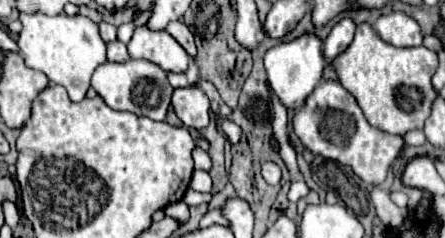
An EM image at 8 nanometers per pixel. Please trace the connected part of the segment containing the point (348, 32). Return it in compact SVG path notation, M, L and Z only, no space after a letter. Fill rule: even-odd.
M353 18L339 20L333 26L333 30L329 32L329 36L325 40L325 56L327 56L327 68L325 68L325 74L323 74L325 80L335 80L335 72L331 70L331 60L351 44L353 34L355 34Z

